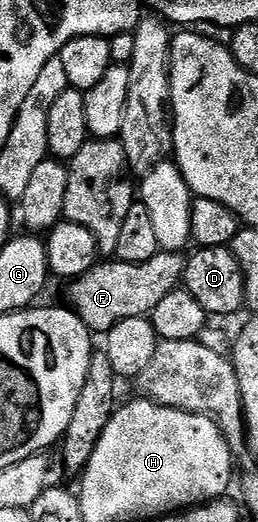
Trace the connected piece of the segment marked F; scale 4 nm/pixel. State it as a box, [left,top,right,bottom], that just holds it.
[66,251,185,334]

